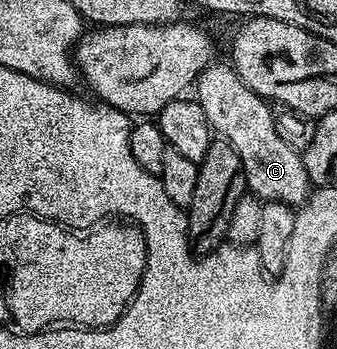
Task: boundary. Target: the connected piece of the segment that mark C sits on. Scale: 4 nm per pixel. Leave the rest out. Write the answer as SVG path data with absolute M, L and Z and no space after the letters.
M215 62L207 67L193 85L194 99L198 100L201 110L205 110L205 118L211 124L212 133L227 140L229 146L237 150L237 158L241 158L243 167L242 179L251 187L248 188L250 195L258 196L263 202L272 200L290 206L302 205L313 188L310 178L307 177L302 155L295 152L293 146L288 146L282 138L277 138L272 105L262 100L253 90L249 90L249 86L245 86L245 82L241 82L241 78L230 63L219 63Z

